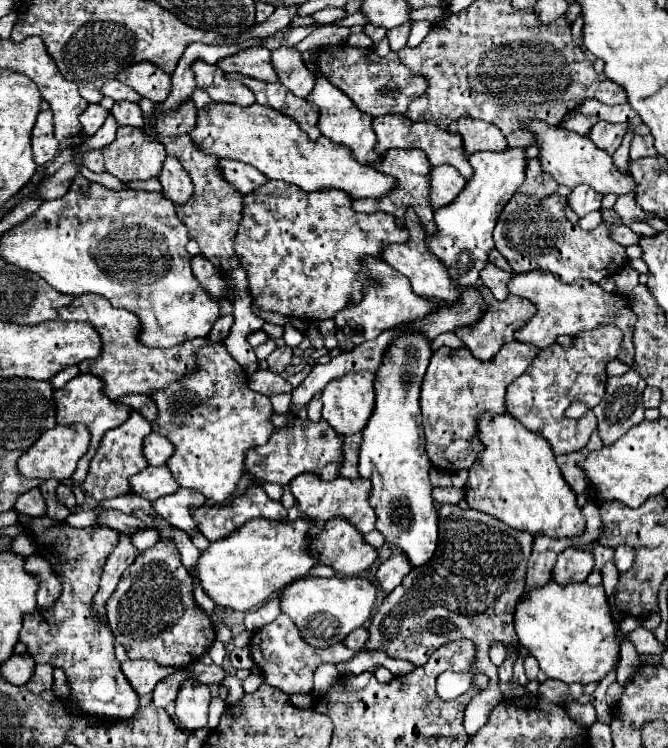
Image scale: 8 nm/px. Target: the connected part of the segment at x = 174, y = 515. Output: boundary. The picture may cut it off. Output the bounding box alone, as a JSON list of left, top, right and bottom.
[152,488,210,552]

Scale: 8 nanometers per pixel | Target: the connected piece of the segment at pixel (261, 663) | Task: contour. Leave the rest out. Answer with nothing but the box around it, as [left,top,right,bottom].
[250,614,356,694]

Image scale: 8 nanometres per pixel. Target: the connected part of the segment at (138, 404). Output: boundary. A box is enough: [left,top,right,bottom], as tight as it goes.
[116,394,158,422]

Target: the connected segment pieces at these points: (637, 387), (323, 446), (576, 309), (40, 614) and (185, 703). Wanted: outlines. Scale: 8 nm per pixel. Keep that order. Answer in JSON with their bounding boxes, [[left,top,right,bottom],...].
[[594,370,646,446],[246,420,342,484],[508,270,636,366],[20,516,138,720],[176,680,210,732]]

